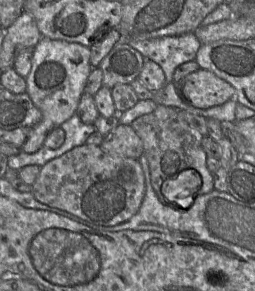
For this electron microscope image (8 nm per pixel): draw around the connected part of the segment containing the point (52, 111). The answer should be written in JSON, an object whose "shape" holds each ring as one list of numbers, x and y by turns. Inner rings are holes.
{"shape":[[42,37,32,50,32,66,26,80,26,93,41,111,42,119,28,133,19,149,32,154,43,147,50,131,76,114,81,96,85,92,88,76,93,69,90,63,90,47,63,40]]}

